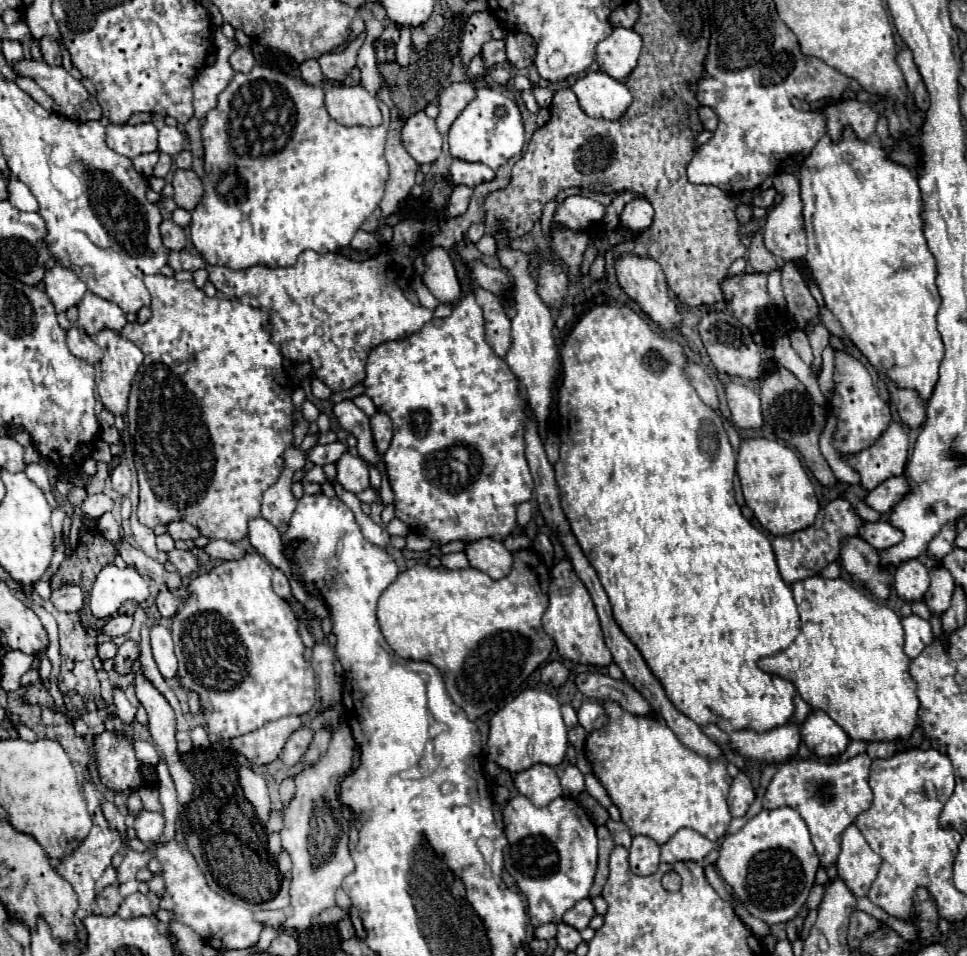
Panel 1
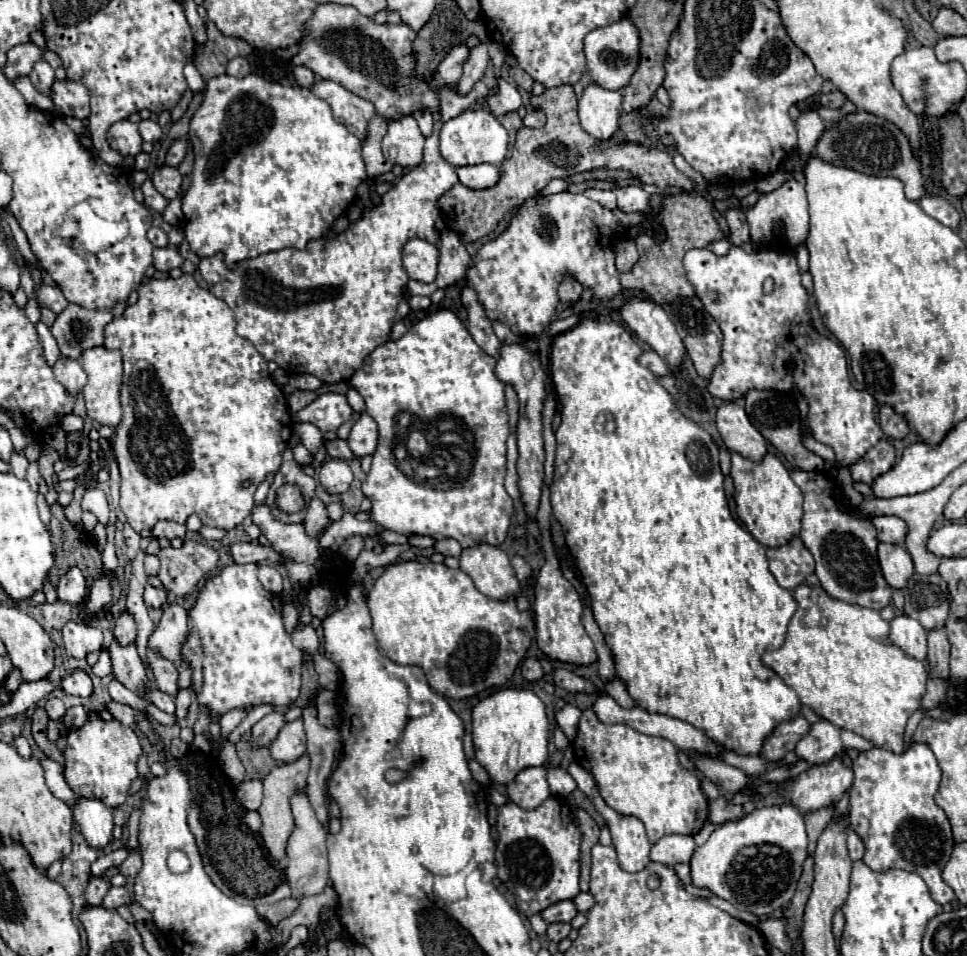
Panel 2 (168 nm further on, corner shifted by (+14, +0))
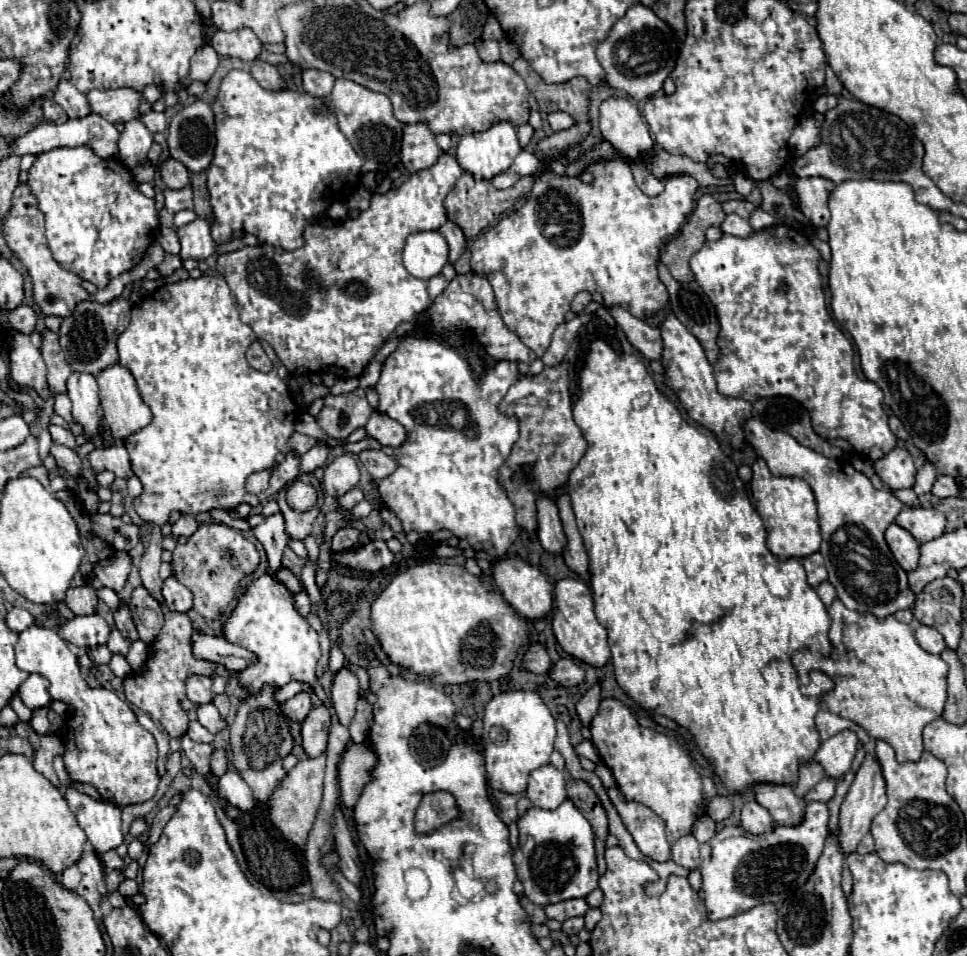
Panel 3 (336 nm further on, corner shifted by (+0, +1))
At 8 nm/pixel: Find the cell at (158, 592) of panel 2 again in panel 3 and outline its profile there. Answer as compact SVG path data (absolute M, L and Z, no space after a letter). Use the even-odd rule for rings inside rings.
M174 576L164 580L162 596L164 596L164 604L168 606L168 610L188 612L192 608L192 592L186 586L182 586Z

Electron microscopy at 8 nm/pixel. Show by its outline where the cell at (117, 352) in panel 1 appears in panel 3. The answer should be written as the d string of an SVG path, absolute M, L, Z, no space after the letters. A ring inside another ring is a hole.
M120 364L108 366L96 376L96 380L98 380L98 386L100 386L100 400L102 400L102 408L104 408L104 420L110 426L110 432L116 440L124 440L126 436L138 432L140 428L144 428L152 420L150 408L146 408L144 400L140 398L138 388L136 388L136 380L134 380L134 376L128 368L120 366Z

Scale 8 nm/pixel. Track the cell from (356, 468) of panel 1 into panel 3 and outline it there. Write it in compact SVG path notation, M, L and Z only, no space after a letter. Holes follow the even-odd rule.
M350 454L336 456L324 470L324 490L336 498L358 486L360 468Z

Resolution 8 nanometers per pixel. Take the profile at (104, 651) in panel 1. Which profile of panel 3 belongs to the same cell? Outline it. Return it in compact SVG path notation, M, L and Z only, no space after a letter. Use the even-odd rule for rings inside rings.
M98 614L90 616L76 616L66 622L66 626L60 630L60 636L66 642L76 644L78 648L94 650L108 642L108 636L112 632L112 626Z

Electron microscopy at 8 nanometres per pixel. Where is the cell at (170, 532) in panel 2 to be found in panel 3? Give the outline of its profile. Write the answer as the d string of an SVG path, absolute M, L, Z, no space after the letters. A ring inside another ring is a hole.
M182 514L178 518L178 522L172 526L172 536L178 538L178 536L192 536L194 532L198 530L198 522L194 520L194 516L188 516L188 514Z

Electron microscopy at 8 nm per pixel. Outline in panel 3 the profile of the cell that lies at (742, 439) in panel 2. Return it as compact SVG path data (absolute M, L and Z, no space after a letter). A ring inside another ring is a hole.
M760 418L744 422L746 442L766 460L774 476L798 476L806 480L816 496L818 524L822 534L820 554L828 568L828 580L836 588L844 606L858 612L872 612L880 620L896 610L912 608L914 594L908 588L906 572L894 560L884 532L902 510L902 502L892 496L890 488L876 490L870 480L856 472L848 462L824 458L822 454L798 444L788 432L774 432ZM850 526L850 528L848 528Z

